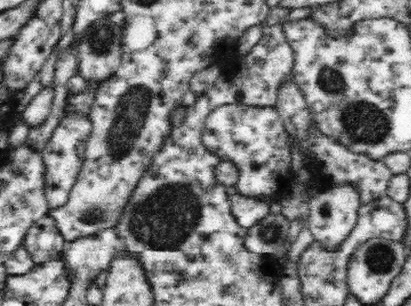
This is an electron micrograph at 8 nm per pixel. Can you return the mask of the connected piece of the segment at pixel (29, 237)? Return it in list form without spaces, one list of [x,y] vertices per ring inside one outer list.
[[[45,216],[32,224],[24,238],[23,246],[36,266],[55,260],[64,248],[66,241],[54,224]]]

